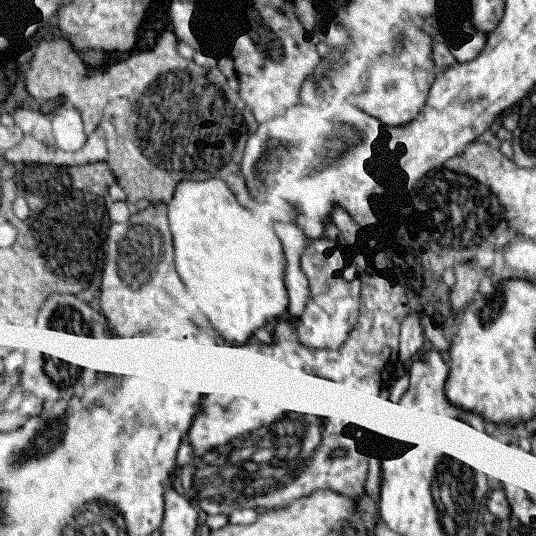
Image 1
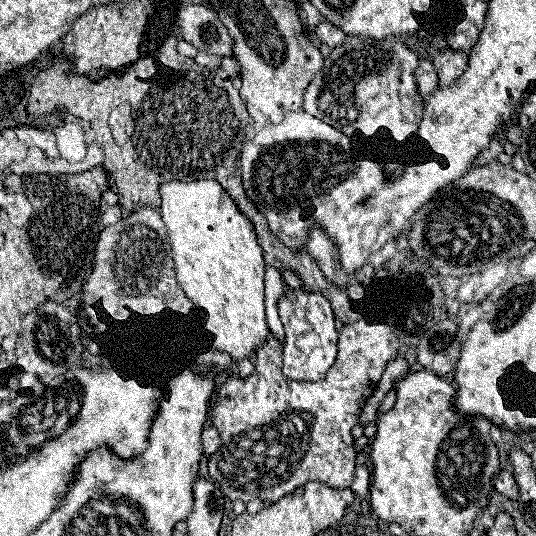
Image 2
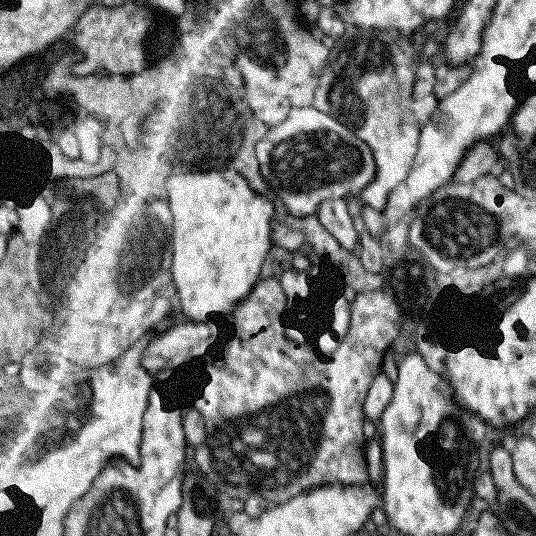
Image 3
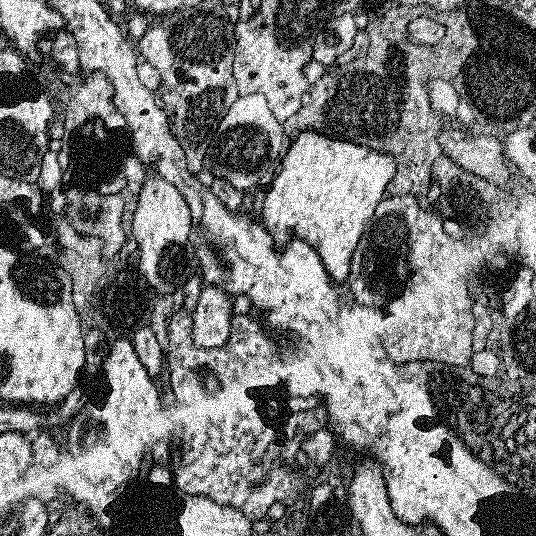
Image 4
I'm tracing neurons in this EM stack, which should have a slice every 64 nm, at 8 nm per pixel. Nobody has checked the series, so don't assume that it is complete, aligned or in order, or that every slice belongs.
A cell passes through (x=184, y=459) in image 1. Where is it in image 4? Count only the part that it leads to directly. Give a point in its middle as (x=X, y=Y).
(x=316, y=446)

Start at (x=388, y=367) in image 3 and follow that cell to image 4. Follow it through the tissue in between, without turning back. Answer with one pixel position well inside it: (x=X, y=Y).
(x=147, y=348)

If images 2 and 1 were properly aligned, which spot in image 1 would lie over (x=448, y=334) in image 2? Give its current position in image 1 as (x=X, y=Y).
(x=446, y=314)

